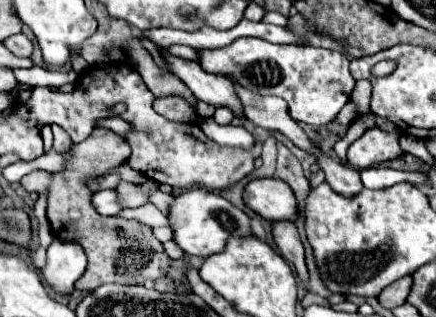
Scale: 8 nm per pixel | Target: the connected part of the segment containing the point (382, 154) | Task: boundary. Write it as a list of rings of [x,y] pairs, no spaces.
[[[375,127],[365,131],[353,145],[349,145],[347,163],[355,169],[369,169],[383,161],[397,159],[399,155],[403,155],[399,135]]]

